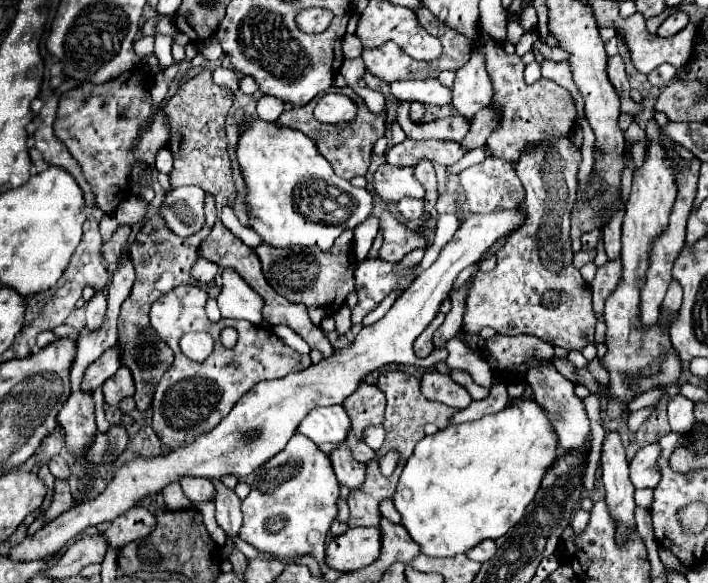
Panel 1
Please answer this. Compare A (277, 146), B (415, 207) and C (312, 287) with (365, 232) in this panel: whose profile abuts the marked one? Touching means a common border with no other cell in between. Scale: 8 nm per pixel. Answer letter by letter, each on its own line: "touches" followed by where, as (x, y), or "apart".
A: touches (361, 222)
B: apart
C: touches (353, 247)

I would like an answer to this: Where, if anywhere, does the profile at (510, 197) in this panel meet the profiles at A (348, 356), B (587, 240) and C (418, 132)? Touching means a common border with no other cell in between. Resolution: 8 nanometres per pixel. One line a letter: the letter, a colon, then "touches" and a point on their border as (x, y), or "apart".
A: touches (495, 210)
B: apart
C: apart

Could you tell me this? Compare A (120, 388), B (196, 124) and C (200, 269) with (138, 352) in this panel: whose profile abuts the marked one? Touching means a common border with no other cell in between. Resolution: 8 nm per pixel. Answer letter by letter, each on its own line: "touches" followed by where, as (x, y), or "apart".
A: touches (131, 377)
B: touches (214, 201)
C: touches (190, 273)

